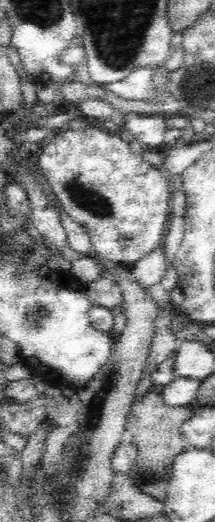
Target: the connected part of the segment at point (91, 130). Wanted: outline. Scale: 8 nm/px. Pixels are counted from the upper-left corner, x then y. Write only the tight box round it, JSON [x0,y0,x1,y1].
[38,122,172,265]

